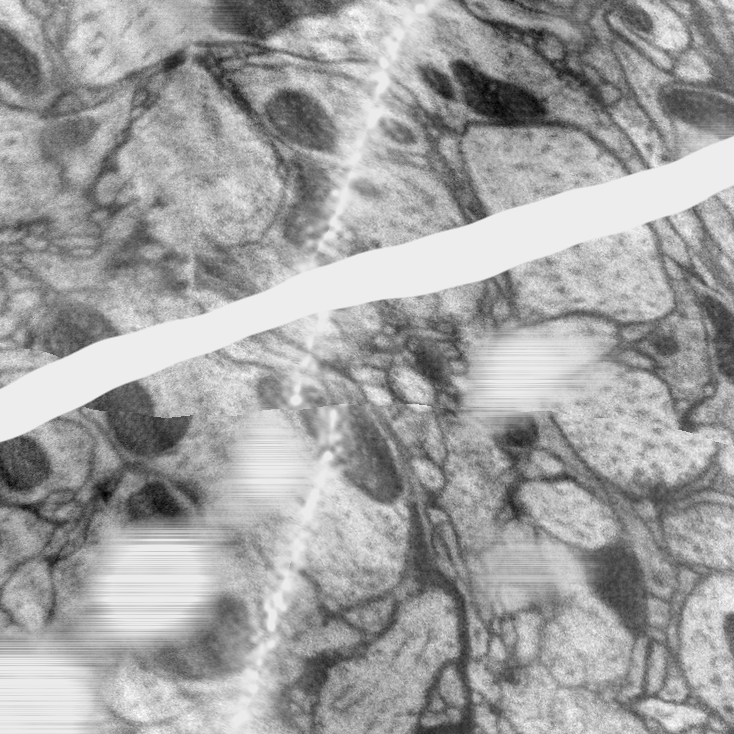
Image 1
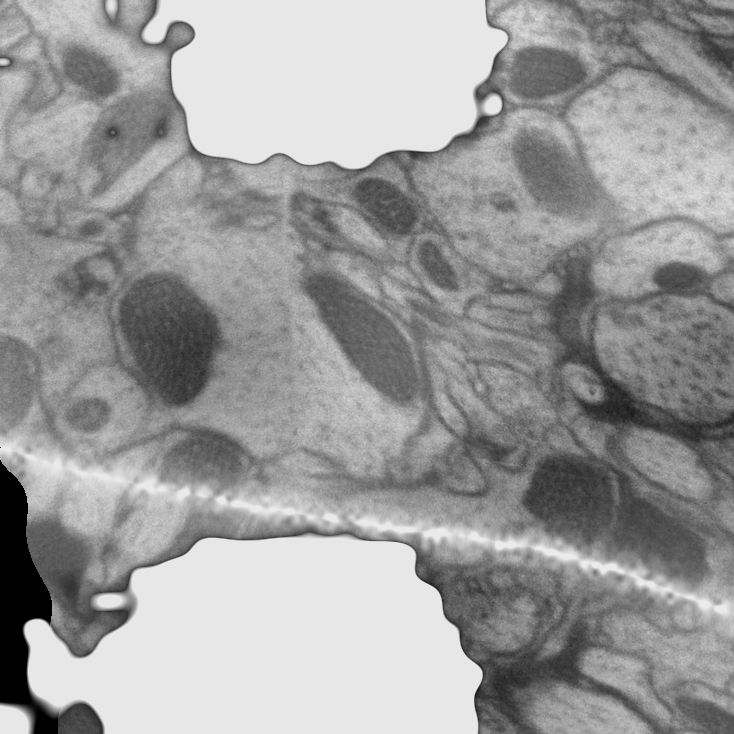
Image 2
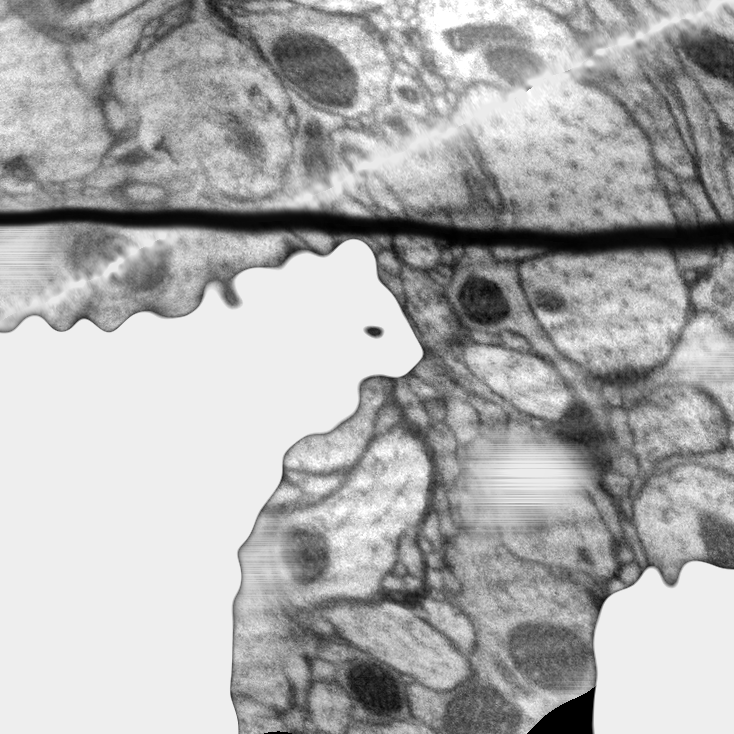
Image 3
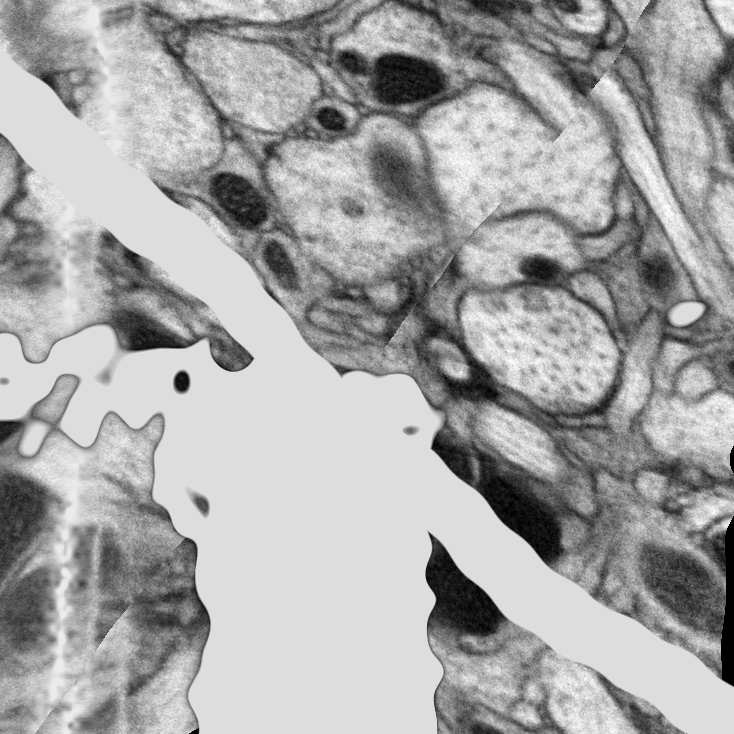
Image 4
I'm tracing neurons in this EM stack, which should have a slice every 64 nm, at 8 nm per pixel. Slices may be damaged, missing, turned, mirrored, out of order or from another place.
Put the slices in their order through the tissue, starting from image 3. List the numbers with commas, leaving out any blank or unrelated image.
3, 1, 4, 2

